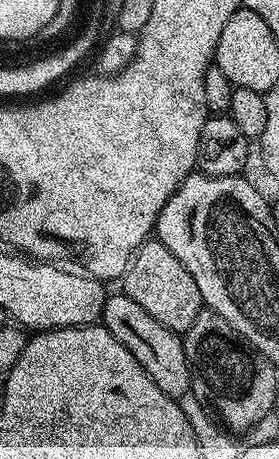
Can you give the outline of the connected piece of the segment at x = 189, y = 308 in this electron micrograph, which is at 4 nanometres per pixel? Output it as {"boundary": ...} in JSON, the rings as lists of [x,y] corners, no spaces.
{"boundary":[[[155,236],[149,237],[148,241],[136,249],[123,276],[122,285],[123,293],[128,294],[134,304],[146,308],[146,312],[150,312],[150,316],[154,316],[158,324],[166,324],[166,328],[178,335],[183,335],[190,324],[194,324],[202,309],[194,276],[186,272],[182,260],[178,260],[178,256],[174,256],[174,252],[170,252],[170,248],[166,248],[166,244],[162,244]]]}

